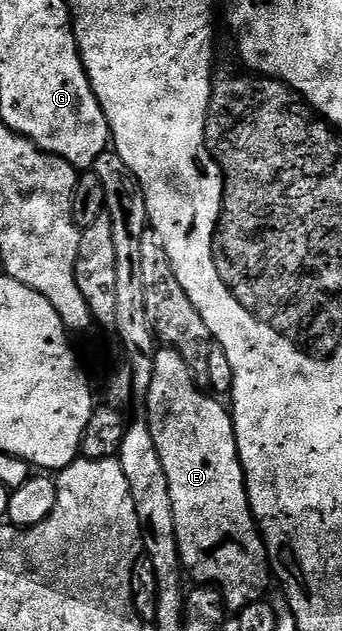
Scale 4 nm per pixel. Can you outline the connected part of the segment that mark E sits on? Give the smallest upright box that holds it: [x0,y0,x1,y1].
[144,348,272,611]

